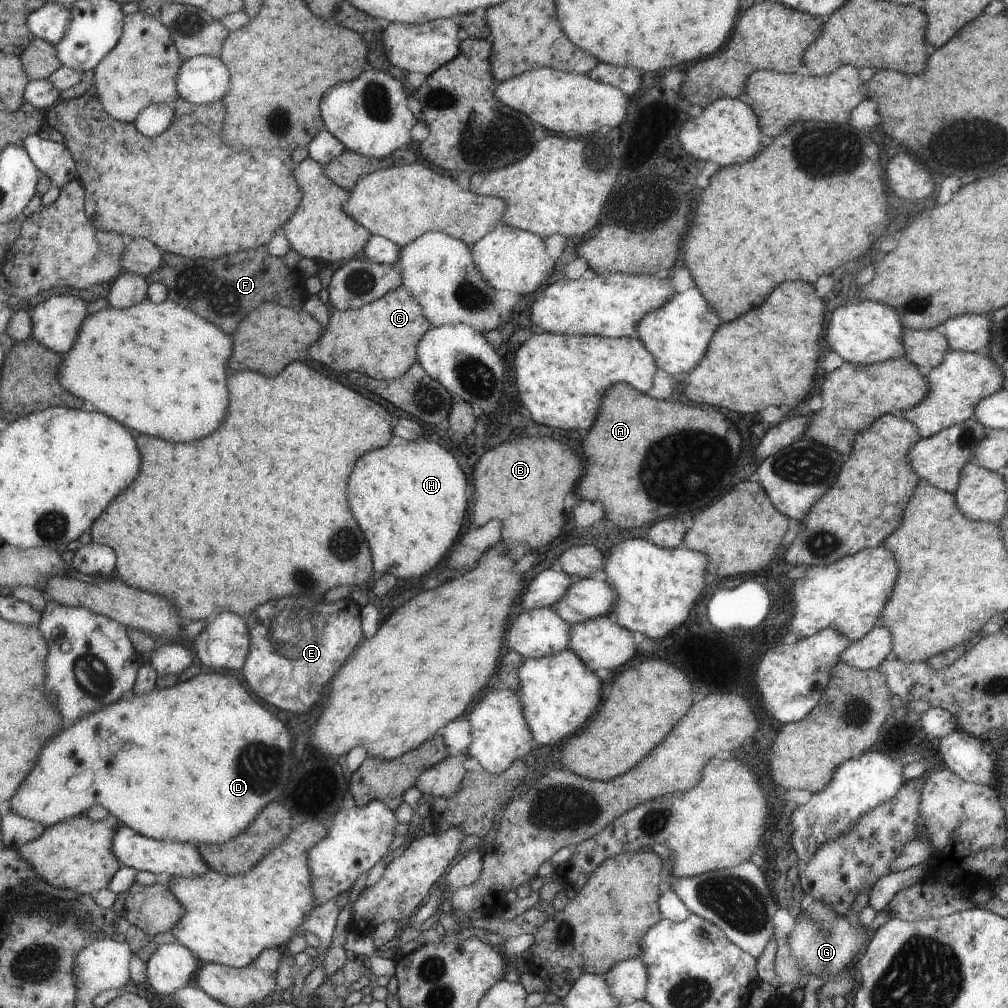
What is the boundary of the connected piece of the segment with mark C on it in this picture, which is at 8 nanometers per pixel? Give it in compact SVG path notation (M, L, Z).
M401 286L368 305L346 310L329 307L328 312L328 322L321 337L308 347L309 358L337 372L355 370L379 381L400 378L401 374L408 373L416 362L416 346L433 328L425 319L420 304L412 298L409 290Z

